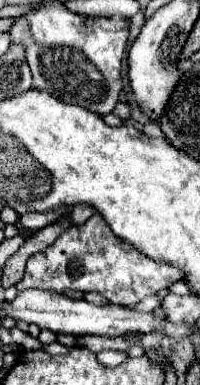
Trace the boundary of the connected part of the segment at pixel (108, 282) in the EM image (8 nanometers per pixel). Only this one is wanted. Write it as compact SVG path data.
M94 213L88 221L84 221L84 225L70 227L56 243L52 243L48 249L44 249L44 253L40 251L40 253L32 255L28 259L24 279L16 285L16 289L18 291L26 291L26 289L34 287L34 289L46 289L46 291L52 291L52 293L58 293L58 295L64 295L68 289L76 289L76 291L82 291L82 293L98 291L110 303L134 307L144 297L156 295L158 291L162 291L162 289L166 289L172 283L182 281L182 279L184 279L184 273L180 269L176 269L174 265L168 265L164 261L154 261L154 259L146 257L132 243L122 241L120 237L116 237L112 233L110 225L104 221L104 217L100 213Z

